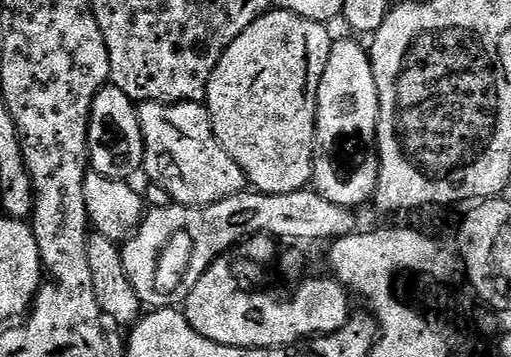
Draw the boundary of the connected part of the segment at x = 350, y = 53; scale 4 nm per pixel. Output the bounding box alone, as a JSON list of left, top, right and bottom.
[311,41,379,208]

